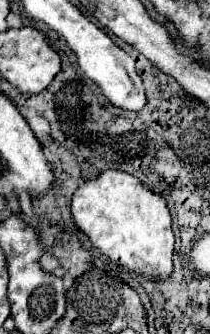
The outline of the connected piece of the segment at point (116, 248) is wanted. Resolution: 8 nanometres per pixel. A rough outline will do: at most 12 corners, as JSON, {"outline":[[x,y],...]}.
{"outline":[[135,176],[75,190],[79,230],[111,262],[171,278],[169,208]]}

